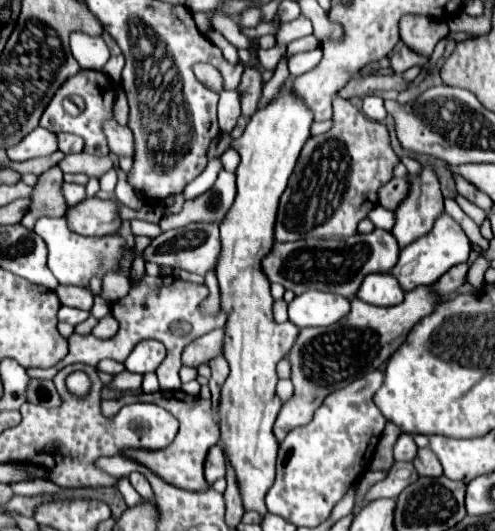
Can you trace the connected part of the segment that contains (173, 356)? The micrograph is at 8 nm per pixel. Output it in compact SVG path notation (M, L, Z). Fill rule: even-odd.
M145 276L141 282L133 282L131 284L131 292L113 302L111 312L115 316L115 320L119 322L119 332L108 340L100 340L92 334L79 335L73 333L69 337L69 354L51 368L29 368L29 376L31 378L53 378L61 368L65 368L67 364L75 364L75 362L83 362L89 366L97 366L103 358L111 358L117 362L125 362L125 358L129 356L133 348L139 343L139 340L145 338L153 338L165 344L167 355L159 368L156 375L161 390L179 390L181 388L181 380L179 380L179 368L181 364L181 352L187 344L191 344L195 338L225 326L227 318L223 314L223 308L219 308L217 314L205 314L201 312L201 304L203 300L209 296L209 288L205 284L193 284L193 282L185 282L181 278L175 276Z

